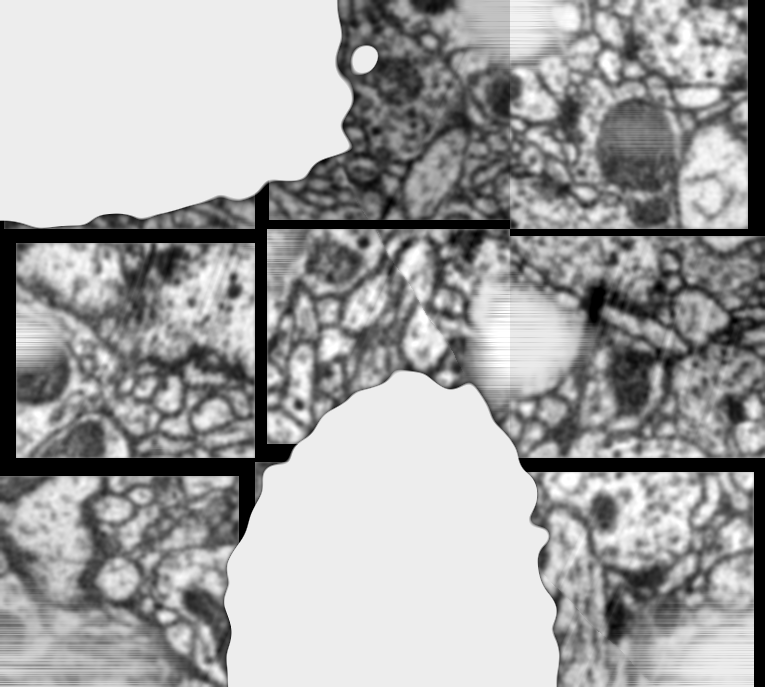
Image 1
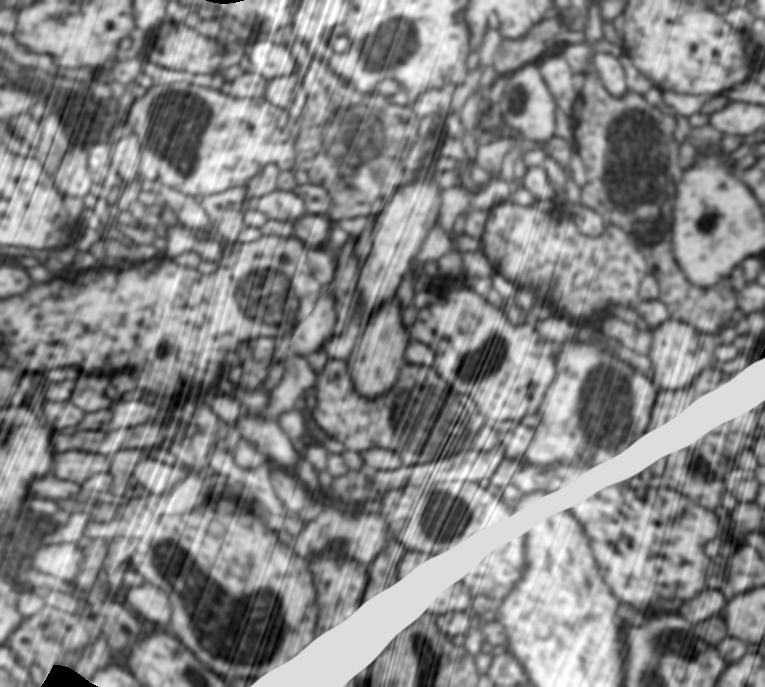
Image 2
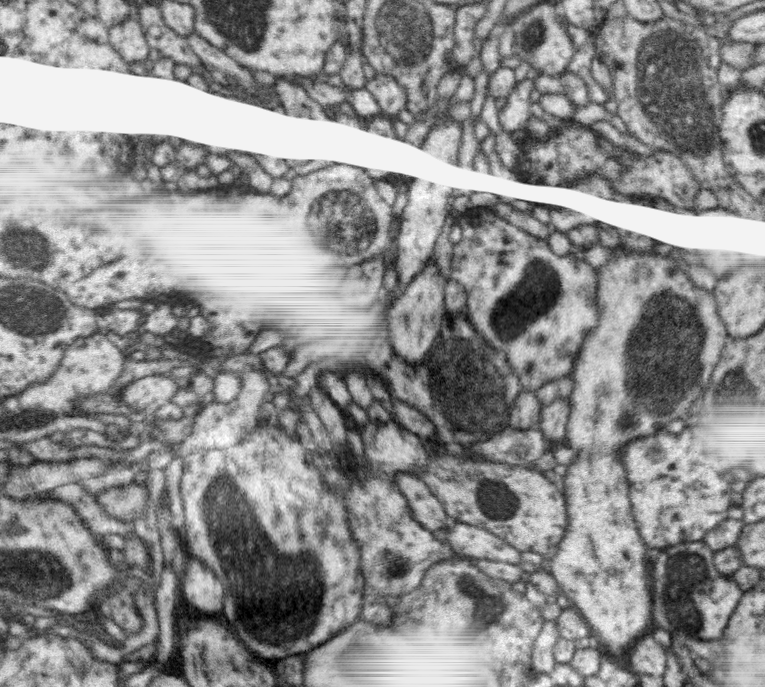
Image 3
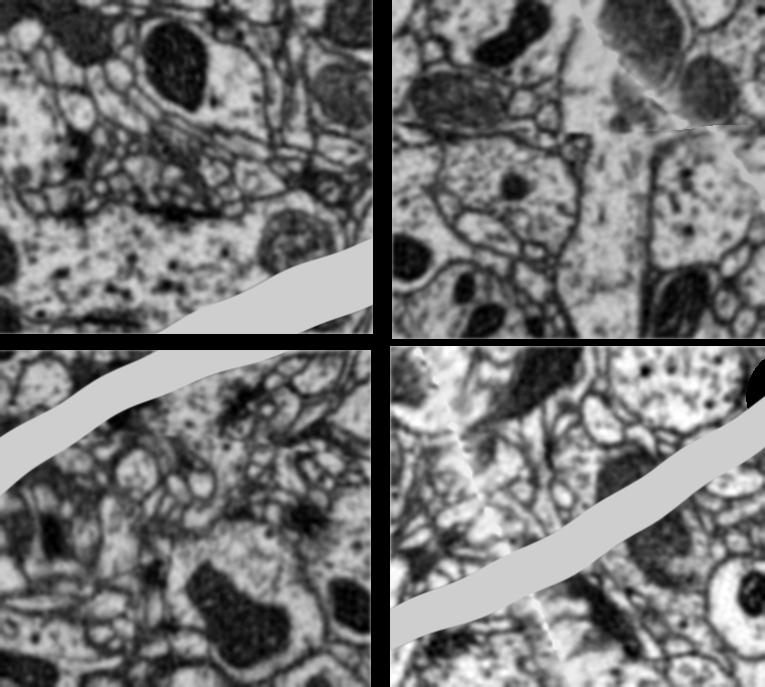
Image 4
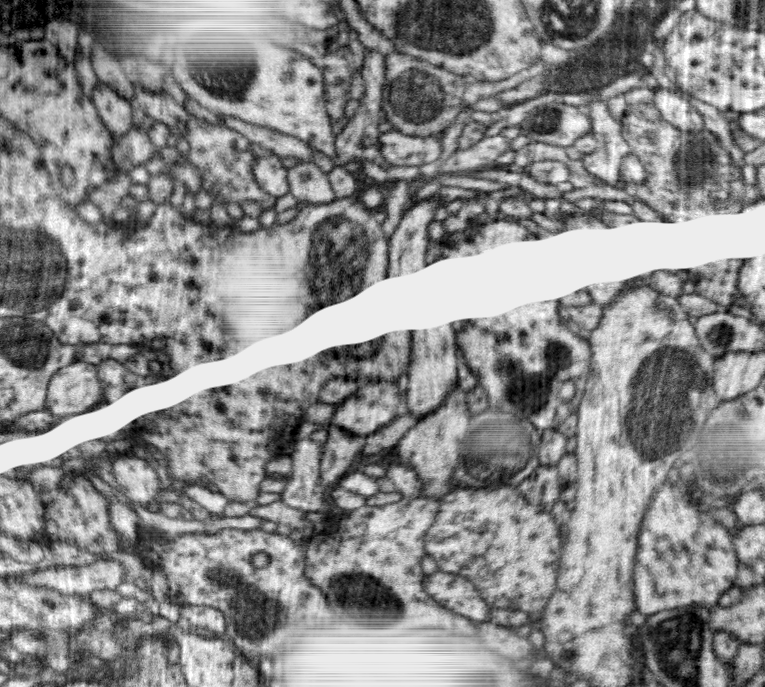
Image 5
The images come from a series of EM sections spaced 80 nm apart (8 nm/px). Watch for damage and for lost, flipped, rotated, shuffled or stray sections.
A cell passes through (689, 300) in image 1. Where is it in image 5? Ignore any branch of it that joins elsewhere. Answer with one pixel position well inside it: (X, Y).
(738, 374)

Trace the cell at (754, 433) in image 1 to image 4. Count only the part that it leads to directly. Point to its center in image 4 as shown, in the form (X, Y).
(754, 98)

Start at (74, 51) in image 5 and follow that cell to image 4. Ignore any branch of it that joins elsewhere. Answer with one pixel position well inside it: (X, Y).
(26, 36)

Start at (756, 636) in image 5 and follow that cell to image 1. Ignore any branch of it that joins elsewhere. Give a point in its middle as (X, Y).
(735, 584)

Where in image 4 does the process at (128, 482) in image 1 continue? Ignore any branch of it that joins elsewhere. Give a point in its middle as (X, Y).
(137, 473)

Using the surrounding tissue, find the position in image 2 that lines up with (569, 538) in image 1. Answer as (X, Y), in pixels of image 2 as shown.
(564, 551)

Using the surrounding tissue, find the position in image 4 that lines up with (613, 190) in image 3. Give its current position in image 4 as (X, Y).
(589, 626)

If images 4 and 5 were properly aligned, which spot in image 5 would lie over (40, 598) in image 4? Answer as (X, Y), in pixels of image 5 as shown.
(45, 562)

